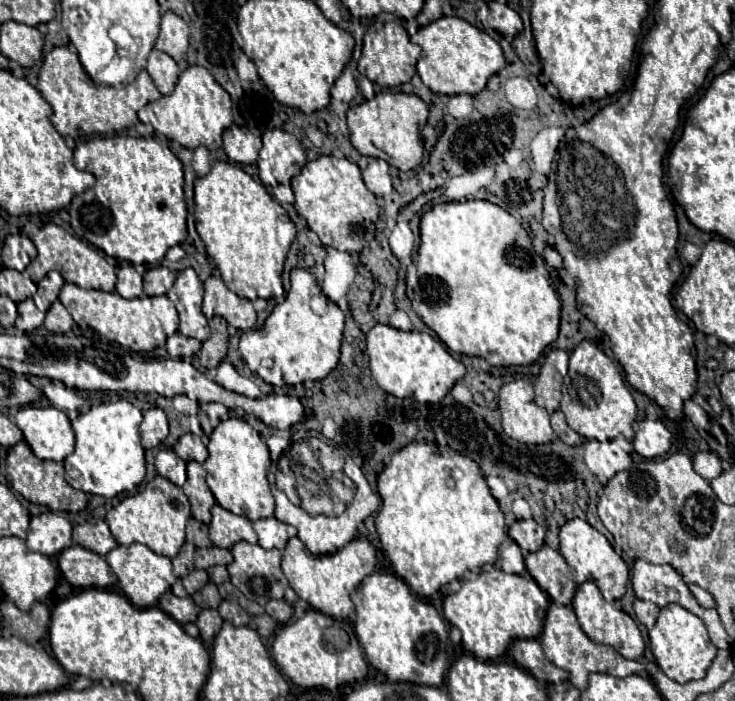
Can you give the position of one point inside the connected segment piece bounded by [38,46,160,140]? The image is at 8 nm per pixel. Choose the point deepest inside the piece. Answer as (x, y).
(81, 108)

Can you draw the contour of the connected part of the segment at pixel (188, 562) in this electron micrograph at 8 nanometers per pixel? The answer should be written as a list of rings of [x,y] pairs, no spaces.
[[[186,542],[186,544],[180,548],[178,556],[172,560],[172,564],[174,564],[174,574],[176,574],[178,578],[184,578],[184,576],[188,576],[188,574],[194,570],[194,550],[196,550],[196,546],[190,544],[190,542]]]

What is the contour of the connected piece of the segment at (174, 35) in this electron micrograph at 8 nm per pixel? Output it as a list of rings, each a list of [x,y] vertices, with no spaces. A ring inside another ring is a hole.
[[[166,12],[160,24],[160,36],[156,40],[156,50],[166,52],[172,60],[180,62],[188,52],[188,24],[174,12]]]

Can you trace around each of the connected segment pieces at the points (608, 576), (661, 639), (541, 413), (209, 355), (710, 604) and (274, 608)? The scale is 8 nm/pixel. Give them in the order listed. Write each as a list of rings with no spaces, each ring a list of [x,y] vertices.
[[[574,518],[560,528],[560,554],[564,556],[568,568],[572,570],[572,578],[576,584],[584,584],[588,580],[596,582],[596,586],[600,588],[600,592],[608,602],[618,602],[624,596],[626,584],[630,580],[628,566],[614,552],[610,542],[598,530],[594,530],[586,520]]]
[[[676,604],[660,610],[656,624],[650,630],[650,650],[662,672],[678,684],[686,684],[690,680],[702,680],[706,676],[706,670],[716,658],[716,646],[710,642],[704,622]]]
[[[514,380],[510,384],[504,384],[500,388],[500,396],[498,396],[498,408],[502,412],[502,428],[504,432],[514,438],[520,444],[544,444],[550,442],[554,438],[552,426],[550,426],[550,414],[536,406],[534,402],[534,388],[530,382],[526,380]]]
[[[212,318],[210,328],[212,336],[206,342],[202,342],[202,350],[198,356],[204,368],[216,368],[226,358],[226,346],[228,346],[226,322],[222,318]]]
[[[690,584],[688,588],[690,588],[690,594],[698,600],[700,606],[704,606],[704,608],[714,608],[714,598],[712,598],[706,590],[702,590],[698,584]]]
[[[268,600],[266,612],[268,612],[274,620],[278,620],[280,624],[290,622],[292,616],[294,616],[294,608],[292,608],[288,602],[284,602],[284,600]]]

